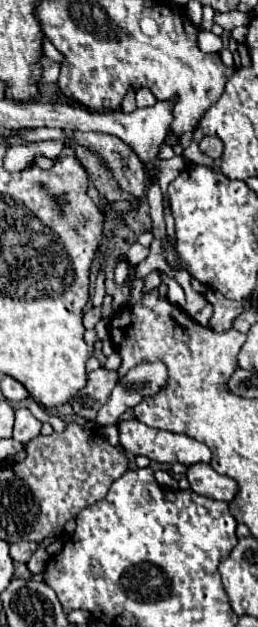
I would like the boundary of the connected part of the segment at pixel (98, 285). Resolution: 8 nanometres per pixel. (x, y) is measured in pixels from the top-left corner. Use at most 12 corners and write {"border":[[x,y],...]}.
{"border":[[99,272],[92,297],[94,307],[101,306],[106,295],[105,274]]}

